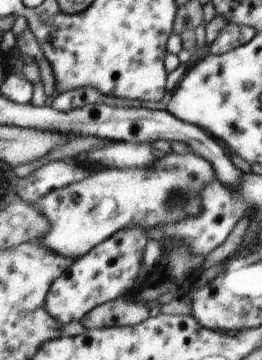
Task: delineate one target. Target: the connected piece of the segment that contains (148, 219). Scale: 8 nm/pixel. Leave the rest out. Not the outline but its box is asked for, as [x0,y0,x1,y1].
[37,152,216,261]

